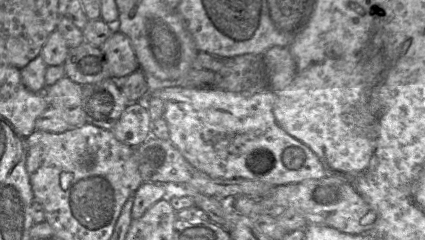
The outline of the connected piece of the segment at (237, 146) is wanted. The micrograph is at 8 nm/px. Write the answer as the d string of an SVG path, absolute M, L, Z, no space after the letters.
M168 86L152 89L137 103L148 108L151 98L160 98L164 103L163 118L167 122L173 145L194 168L212 178L242 178L281 186L326 176L326 170L313 150L288 134L277 123L274 115L277 93L271 89L253 95L243 95L217 88Z

